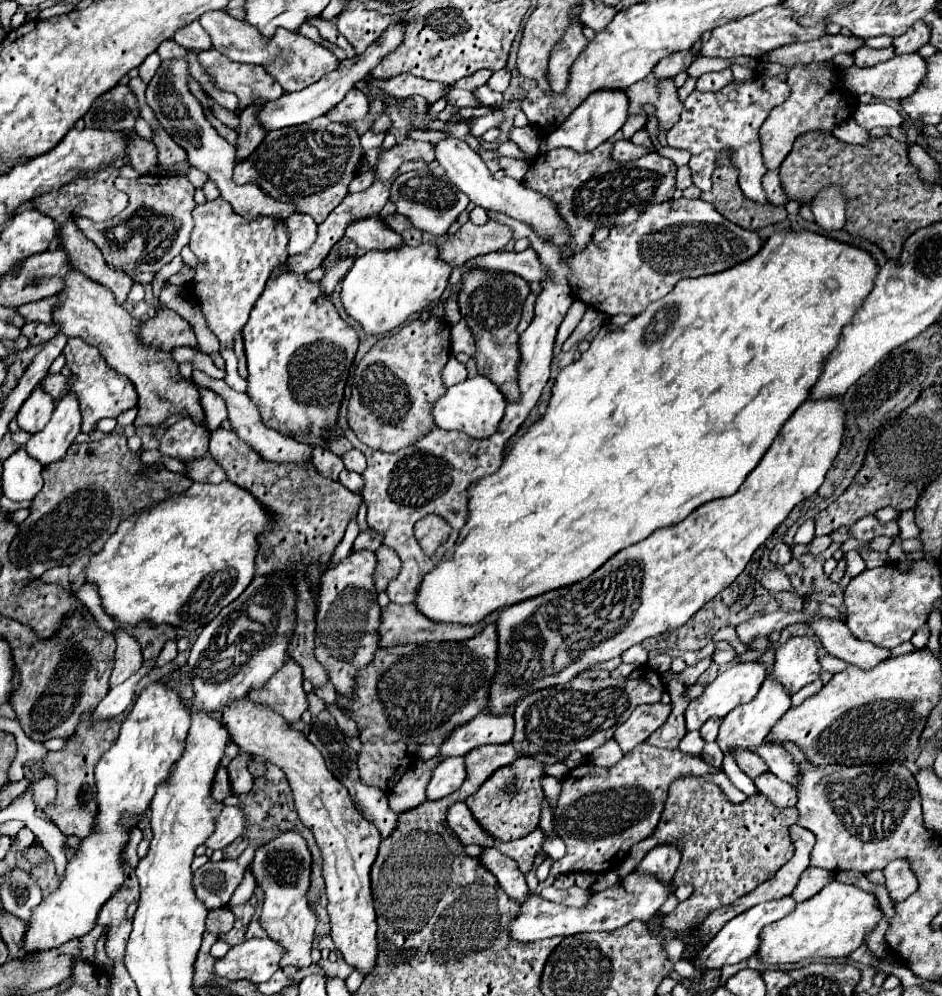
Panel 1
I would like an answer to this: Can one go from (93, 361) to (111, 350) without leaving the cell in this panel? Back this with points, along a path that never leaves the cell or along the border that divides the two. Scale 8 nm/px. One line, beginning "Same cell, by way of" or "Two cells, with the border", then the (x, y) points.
Two cells, with the border (67, 337), (83, 338), (89, 345), (97, 346), (102, 356), (106, 359), (107, 365), (132, 381), (139, 396), (137, 407)

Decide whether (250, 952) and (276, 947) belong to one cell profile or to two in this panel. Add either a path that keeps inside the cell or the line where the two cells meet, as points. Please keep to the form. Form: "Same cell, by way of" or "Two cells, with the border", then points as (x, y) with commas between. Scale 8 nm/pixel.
Same cell, by way of (261, 948)

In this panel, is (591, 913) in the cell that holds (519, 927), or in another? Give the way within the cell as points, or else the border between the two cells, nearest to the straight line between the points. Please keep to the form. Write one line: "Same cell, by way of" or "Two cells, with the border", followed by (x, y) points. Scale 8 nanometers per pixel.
Same cell, by way of (555, 921)

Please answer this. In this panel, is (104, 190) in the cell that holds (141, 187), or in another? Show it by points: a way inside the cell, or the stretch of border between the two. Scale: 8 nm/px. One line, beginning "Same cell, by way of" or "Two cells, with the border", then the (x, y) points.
Two cells, with the border (74, 219), (86, 217), (94, 222), (105, 222), (120, 214), (127, 206), (128, 197), (125, 192), (115, 187), (116, 178), (119, 177)

